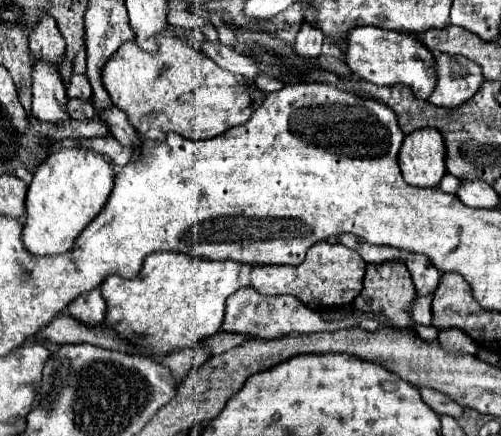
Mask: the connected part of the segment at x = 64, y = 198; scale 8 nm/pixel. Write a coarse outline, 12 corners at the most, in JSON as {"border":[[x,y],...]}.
{"border":[[53,151],[27,191],[23,243],[57,255],[115,185],[107,155]]}

